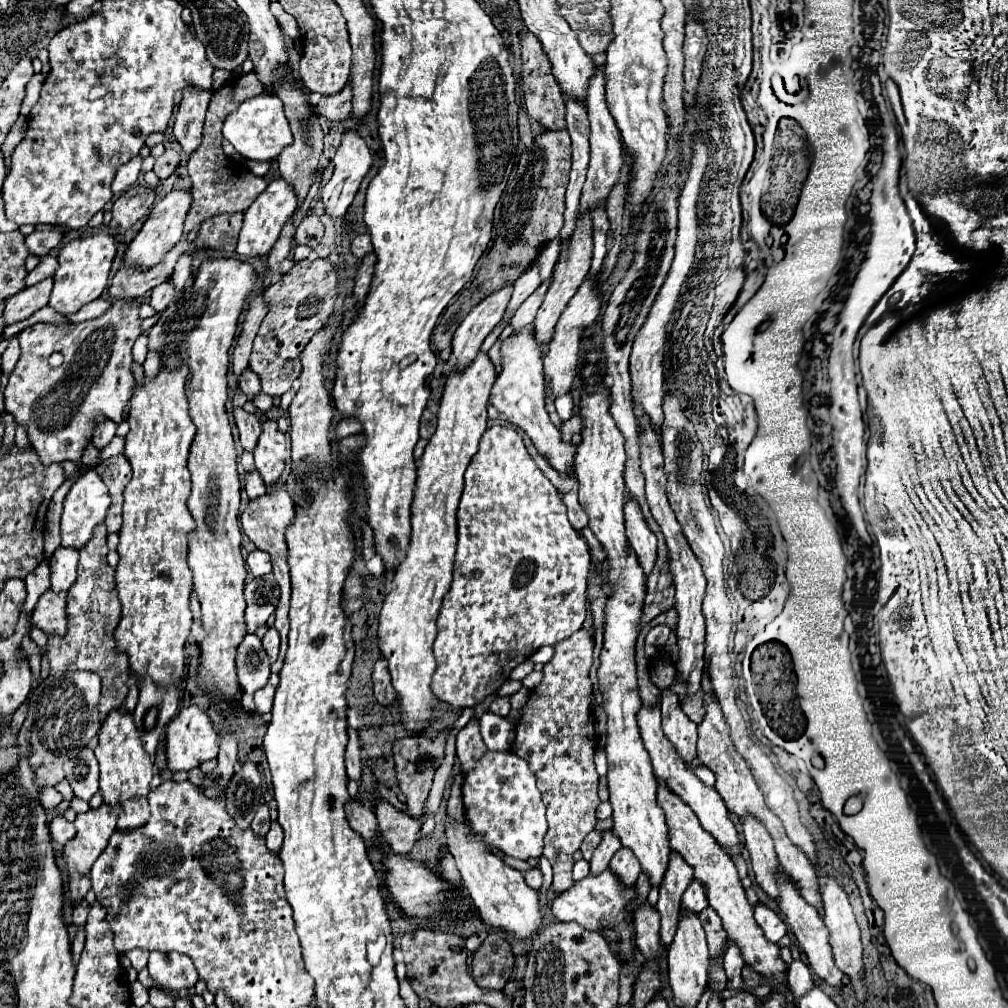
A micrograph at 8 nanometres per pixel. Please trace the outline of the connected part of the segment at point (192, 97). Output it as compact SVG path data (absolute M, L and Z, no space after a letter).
M197 88L183 90L183 102L179 106L173 124L173 134L187 154L195 152L201 144L201 130L203 130L209 98L211 92L207 90L197 90Z

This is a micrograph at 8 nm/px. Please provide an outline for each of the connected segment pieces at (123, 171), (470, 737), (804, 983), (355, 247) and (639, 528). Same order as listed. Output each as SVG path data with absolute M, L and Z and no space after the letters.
M135 156L131 158L127 164L123 164L119 170L117 170L117 176L113 180L113 194L119 196L121 192L125 192L129 186L133 186L137 180L139 180L139 174L141 174L141 156Z
M471 720L459 734L457 734L457 758L463 772L473 770L473 764L487 752L487 746L479 732L479 722Z
M793 960L789 964L789 984L793 986L793 994L795 998L801 998L805 992L809 992L815 984L813 984L813 978L811 978L811 970L807 968L805 962L801 960Z
M357 234L351 242L351 252L353 256L357 256L359 260L365 258L365 254L373 252L373 244L371 244L371 236L369 234Z
M629 498L625 504L625 528L627 528L627 542L631 550L635 552L639 566L643 568L643 574L647 576L657 560L657 538L649 530L637 502Z

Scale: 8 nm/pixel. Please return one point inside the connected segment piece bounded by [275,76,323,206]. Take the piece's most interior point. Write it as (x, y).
(297, 162)

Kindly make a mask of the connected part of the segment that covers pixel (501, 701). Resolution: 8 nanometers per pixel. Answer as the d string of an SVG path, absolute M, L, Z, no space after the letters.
M505 696L495 698L495 700L491 702L491 706L489 706L489 712L497 714L497 716L503 716L503 718L509 714L509 710L511 710L511 706L509 706L509 698L505 698Z

